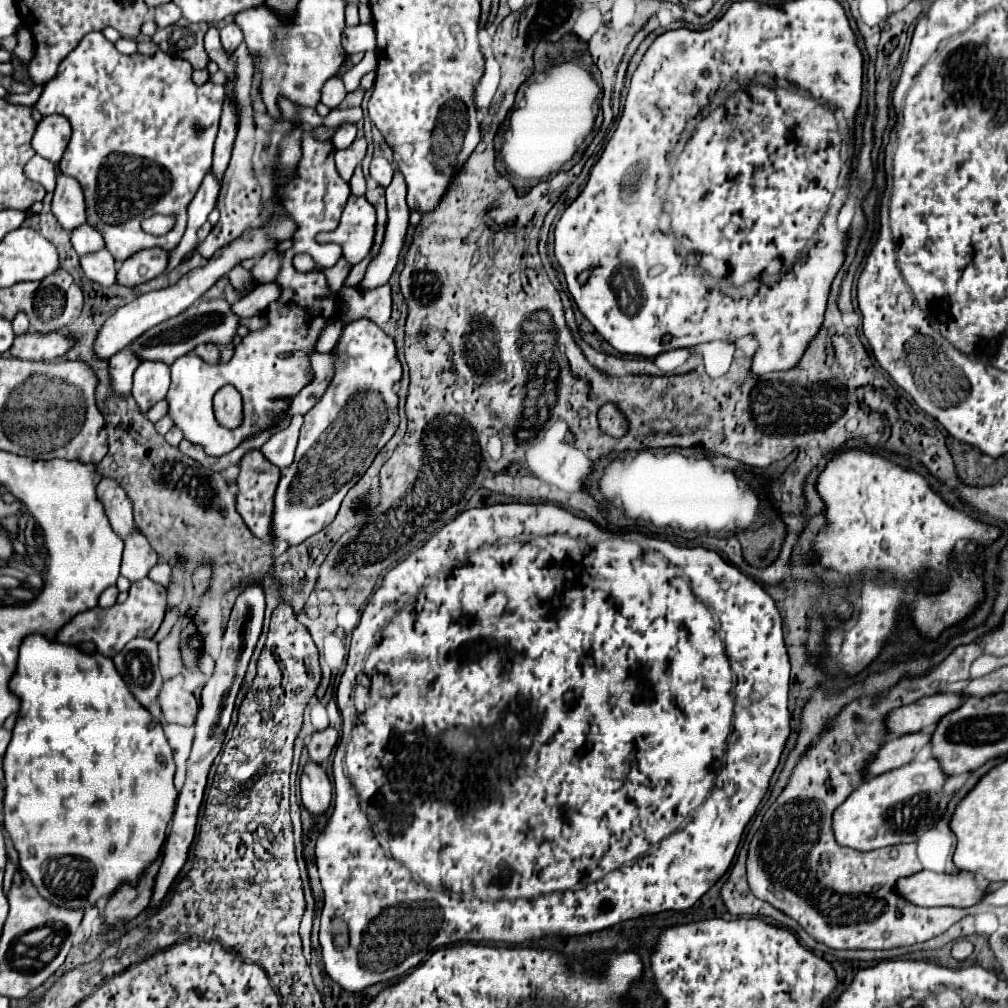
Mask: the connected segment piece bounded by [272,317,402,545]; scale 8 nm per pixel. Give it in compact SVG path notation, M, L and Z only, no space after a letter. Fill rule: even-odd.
M362 317L362 319L356 319L356 321L350 321L344 325L344 331L342 331L342 337L340 341L336 343L336 349L334 349L334 377L330 379L324 395L318 399L318 403L304 415L304 425L300 429L300 439L298 439L298 447L296 447L296 457L294 457L294 463L290 469L282 469L282 477L280 477L280 483L278 483L278 489L276 489L276 499L274 499L274 541L288 541L288 545L296 545L296 543L302 543L304 539L308 539L310 535L322 531L326 525L332 523L332 519L336 517L338 513L338 507L344 499L344 495L350 491L352 485L356 485L356 481L366 473L366 469L372 465L374 457L382 451L382 447L392 439L392 435L396 433L396 427L400 423L400 417L398 417L398 393L394 391L396 383L400 383L402 379L402 363L398 361L398 355L396 355L396 343L394 339L384 333L374 321Z

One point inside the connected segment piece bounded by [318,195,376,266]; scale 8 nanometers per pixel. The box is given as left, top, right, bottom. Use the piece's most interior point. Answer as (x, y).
(355, 234)

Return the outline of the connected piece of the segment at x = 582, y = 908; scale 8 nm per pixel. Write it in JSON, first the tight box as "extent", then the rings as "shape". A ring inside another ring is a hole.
{"extent":[316,503,790,993],"shape":[[[504,503],[504,505],[468,509],[460,513],[452,523],[440,529],[424,547],[408,555],[402,563],[398,563],[394,569],[386,573],[380,589],[372,595],[370,603],[366,605],[358,627],[352,631],[348,665],[336,689],[336,701],[338,701],[342,719],[350,715],[350,731],[342,735],[346,743],[338,743],[336,757],[334,757],[334,791],[336,791],[334,813],[330,815],[330,821],[326,829],[322,831],[320,839],[316,841],[316,865],[318,865],[322,889],[324,889],[324,909],[320,917],[322,919],[320,945],[322,945],[322,959],[324,959],[326,973],[344,991],[362,993],[370,985],[408,973],[410,969],[420,965],[428,955],[432,955],[436,949],[444,945],[452,945],[452,941],[476,941],[476,943],[478,941],[492,941],[492,943],[504,941],[504,943],[518,945],[524,941],[534,941],[534,939],[544,939],[544,937],[572,937],[572,935],[594,933],[594,931],[612,927],[620,921],[634,919],[634,917],[648,915],[648,913],[660,913],[666,909],[674,909],[674,911],[690,909],[728,871],[734,859],[734,853],[738,849],[740,837],[744,833],[744,827],[748,825],[750,817],[756,813],[756,807],[768,789],[770,777],[778,765],[780,753],[790,735],[788,687],[790,687],[790,661],[788,661],[784,633],[782,633],[782,617],[772,597],[754,579],[738,571],[734,565],[726,563],[716,551],[710,551],[704,547],[676,547],[670,541],[653,536],[650,538],[637,531],[627,532],[627,535],[612,534],[592,520],[576,517],[570,511],[558,505],[552,505],[552,503]],[[350,747],[388,747],[388,763],[382,751],[360,751],[360,757],[356,757],[354,765],[346,765]],[[618,869],[620,869],[620,879],[604,879],[608,873],[618,871]],[[336,919],[344,921],[350,931],[350,939],[344,951],[338,951],[336,947],[336,931],[332,927],[332,921]]]}

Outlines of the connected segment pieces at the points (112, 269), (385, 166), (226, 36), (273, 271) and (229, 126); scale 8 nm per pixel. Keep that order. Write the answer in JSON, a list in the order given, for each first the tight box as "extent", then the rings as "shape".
[{"extent":[80,249,116,287],"shape":[[[102,249],[102,251],[96,251],[94,255],[84,255],[80,257],[80,263],[82,263],[82,269],[84,269],[84,275],[102,285],[102,287],[110,287],[116,283],[116,261],[114,257],[110,255],[110,251]]]},{"extent":[370,159,394,187],"shape":[[[372,159],[372,165],[370,165],[370,177],[382,185],[382,187],[388,187],[390,185],[390,179],[394,177],[394,167],[386,161],[386,159]]]},{"extent":[220,21,244,53],"shape":[[[230,21],[228,25],[224,25],[224,27],[220,29],[220,39],[222,39],[224,49],[226,49],[228,53],[232,53],[232,51],[244,41],[244,37],[242,37],[242,29],[240,29],[234,21]]]},{"extent":[252,251,282,285],"shape":[[[268,251],[264,253],[258,263],[252,269],[252,277],[262,285],[262,283],[270,283],[278,277],[282,265],[282,253],[280,251]]]},{"extent":[212,99,238,181],"shape":[[[226,99],[222,119],[220,119],[220,131],[214,145],[214,165],[212,165],[214,175],[218,175],[218,181],[222,181],[222,175],[226,173],[226,167],[230,161],[230,153],[232,153],[232,145],[236,137],[236,123],[238,123],[236,103]]]}]

